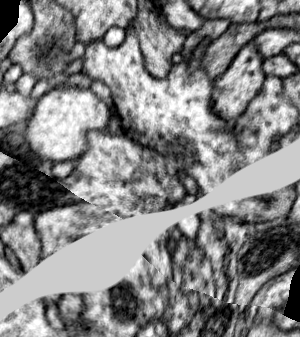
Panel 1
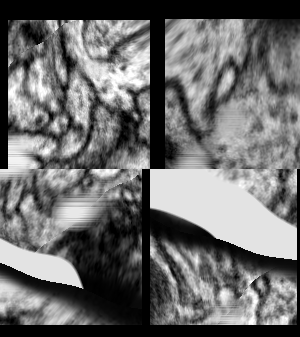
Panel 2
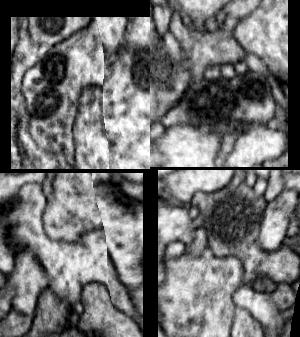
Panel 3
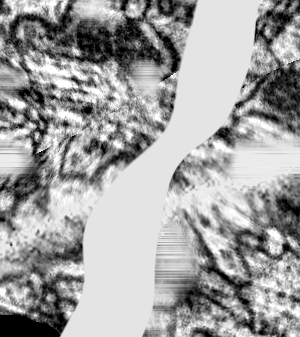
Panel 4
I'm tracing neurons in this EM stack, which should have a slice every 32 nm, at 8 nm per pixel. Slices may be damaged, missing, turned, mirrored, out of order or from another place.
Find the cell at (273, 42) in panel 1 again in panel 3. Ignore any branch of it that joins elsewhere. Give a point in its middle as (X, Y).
(18, 326)

